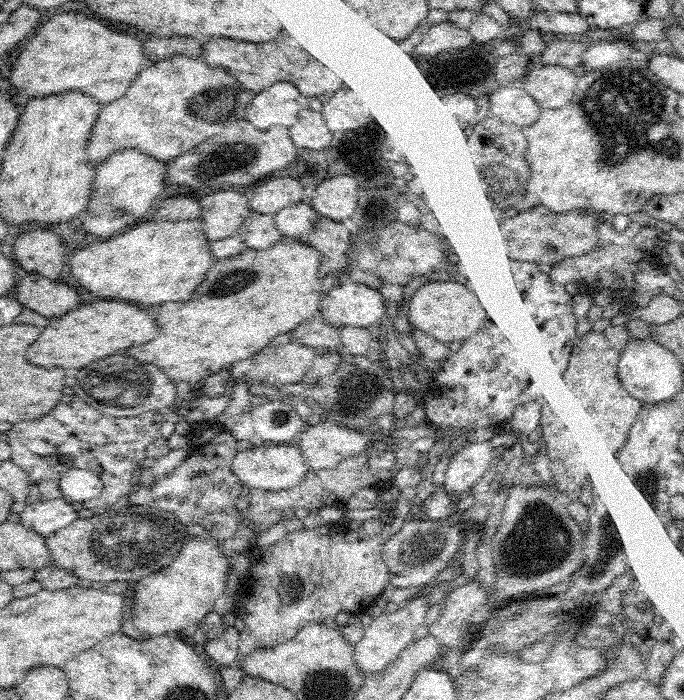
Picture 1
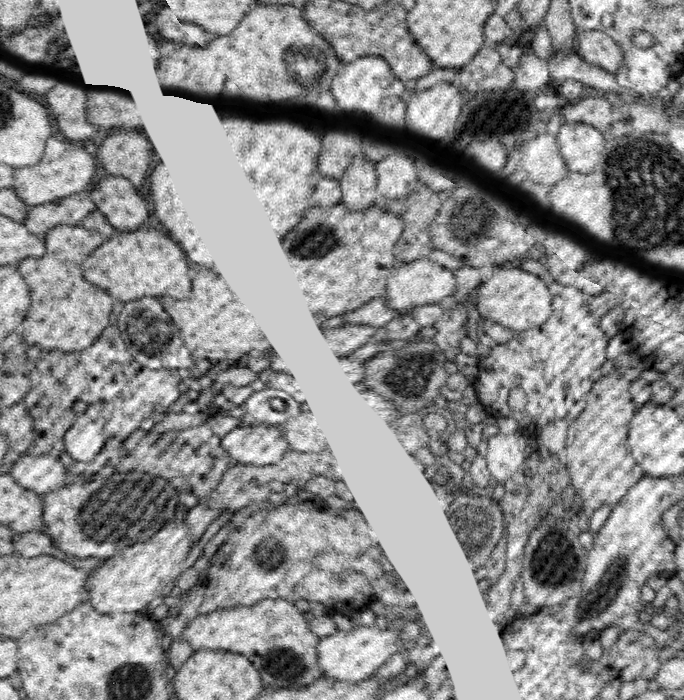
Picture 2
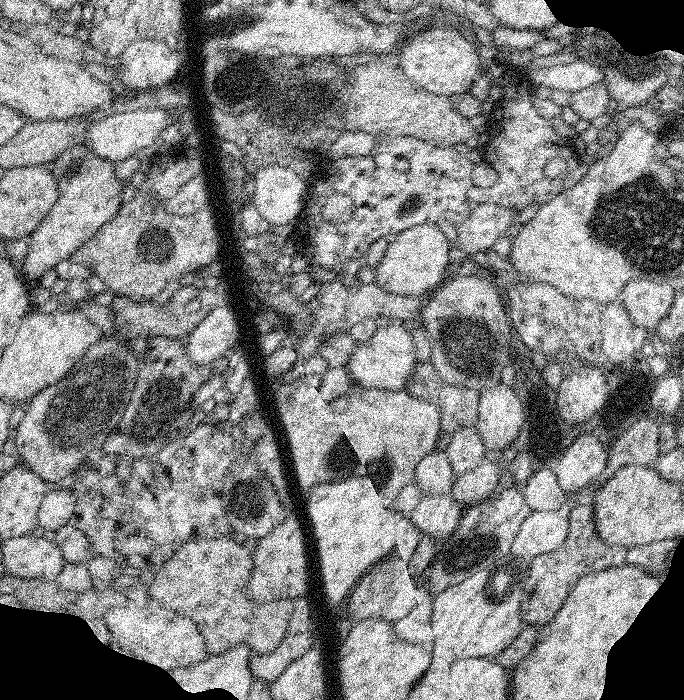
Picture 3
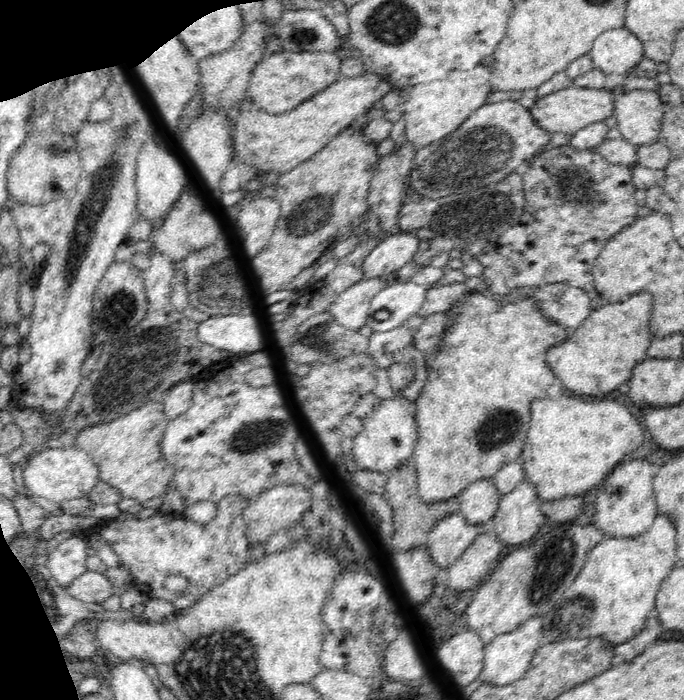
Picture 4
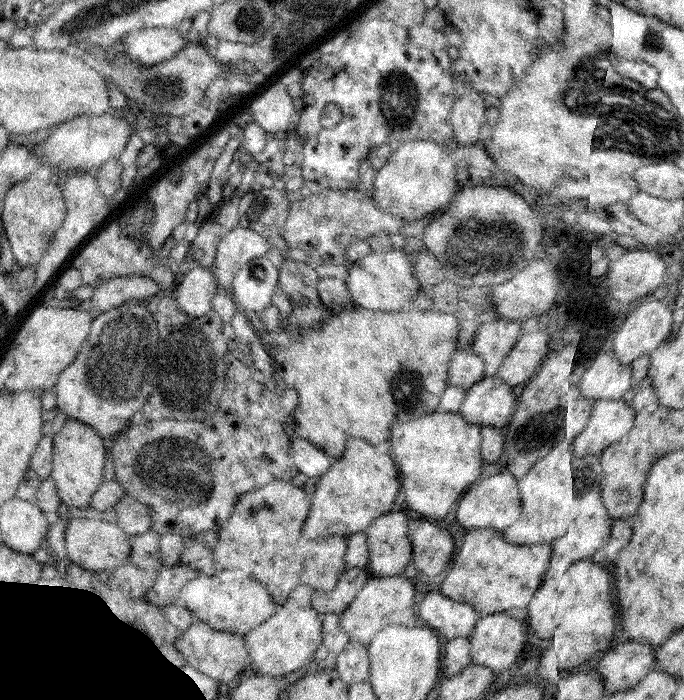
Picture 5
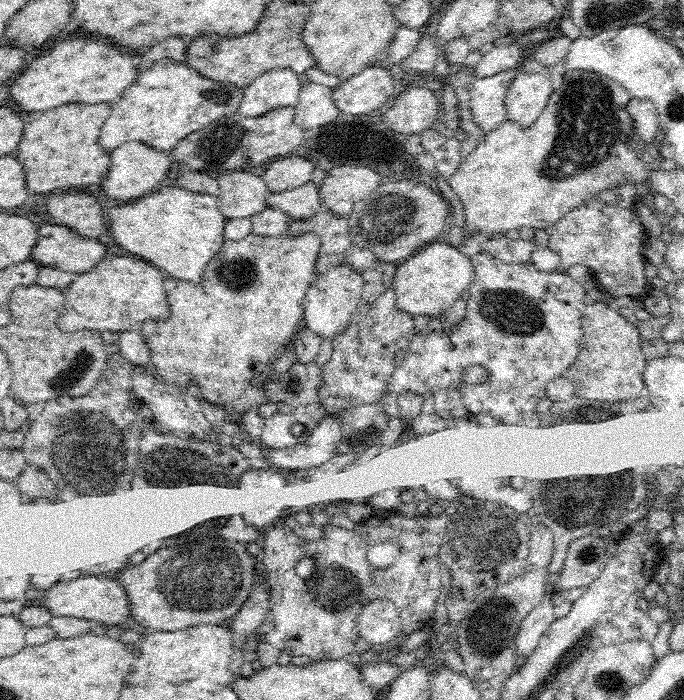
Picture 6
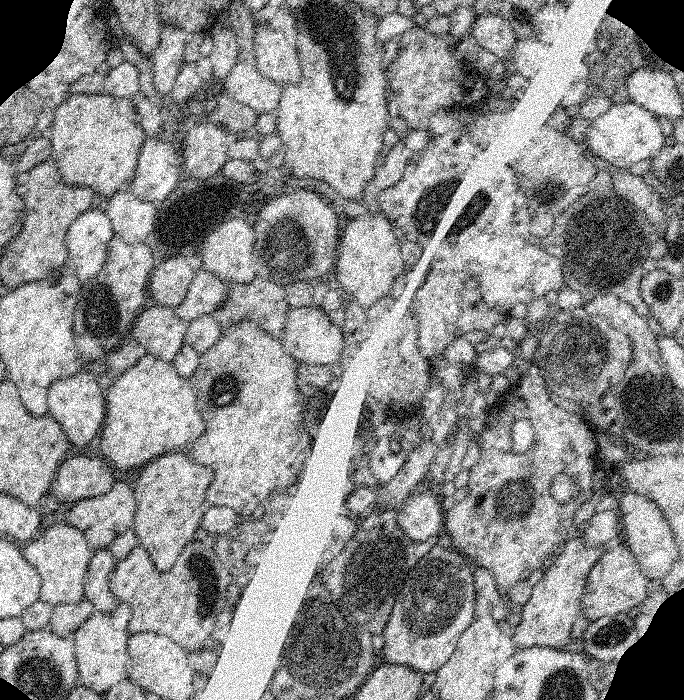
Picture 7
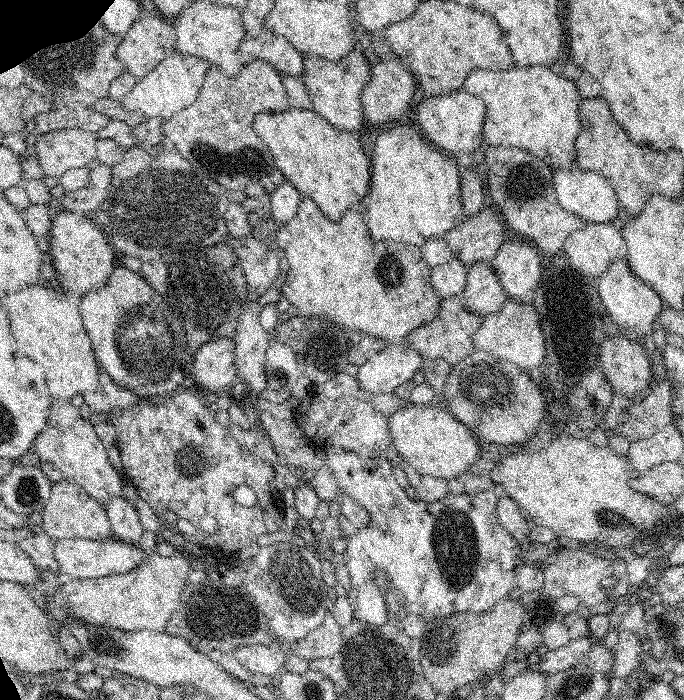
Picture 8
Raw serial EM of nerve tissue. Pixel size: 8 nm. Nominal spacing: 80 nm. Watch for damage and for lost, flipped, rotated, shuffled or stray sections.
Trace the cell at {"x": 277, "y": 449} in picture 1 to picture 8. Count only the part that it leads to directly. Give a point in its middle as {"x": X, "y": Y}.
{"x": 214, "y": 364}

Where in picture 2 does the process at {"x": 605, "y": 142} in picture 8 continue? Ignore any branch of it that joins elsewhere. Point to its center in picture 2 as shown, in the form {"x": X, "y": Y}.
{"x": 349, "y": 32}

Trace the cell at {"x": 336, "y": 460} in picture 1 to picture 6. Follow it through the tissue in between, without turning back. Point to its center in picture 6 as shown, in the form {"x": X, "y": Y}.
{"x": 318, "y": 450}

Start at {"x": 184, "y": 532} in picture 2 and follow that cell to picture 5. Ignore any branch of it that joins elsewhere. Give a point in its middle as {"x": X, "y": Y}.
{"x": 56, "y": 333}

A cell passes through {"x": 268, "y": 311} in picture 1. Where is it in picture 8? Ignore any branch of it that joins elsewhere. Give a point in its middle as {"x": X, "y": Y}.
{"x": 383, "y": 291}

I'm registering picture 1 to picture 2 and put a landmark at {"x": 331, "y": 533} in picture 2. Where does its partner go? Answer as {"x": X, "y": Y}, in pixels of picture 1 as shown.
{"x": 348, "y": 547}

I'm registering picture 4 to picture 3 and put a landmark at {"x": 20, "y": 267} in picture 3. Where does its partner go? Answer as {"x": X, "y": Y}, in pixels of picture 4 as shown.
{"x": 376, "y": 76}

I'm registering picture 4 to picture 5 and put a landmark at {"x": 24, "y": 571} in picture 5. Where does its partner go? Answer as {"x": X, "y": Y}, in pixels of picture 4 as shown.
{"x": 661, "y": 42}

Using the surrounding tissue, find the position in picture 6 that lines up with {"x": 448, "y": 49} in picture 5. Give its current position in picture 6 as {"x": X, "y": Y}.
{"x": 567, "y": 278}

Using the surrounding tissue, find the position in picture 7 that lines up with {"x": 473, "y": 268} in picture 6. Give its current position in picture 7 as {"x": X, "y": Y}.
{"x": 384, "y": 211}

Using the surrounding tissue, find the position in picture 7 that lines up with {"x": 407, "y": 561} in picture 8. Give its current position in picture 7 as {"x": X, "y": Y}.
{"x": 489, "y": 250}

